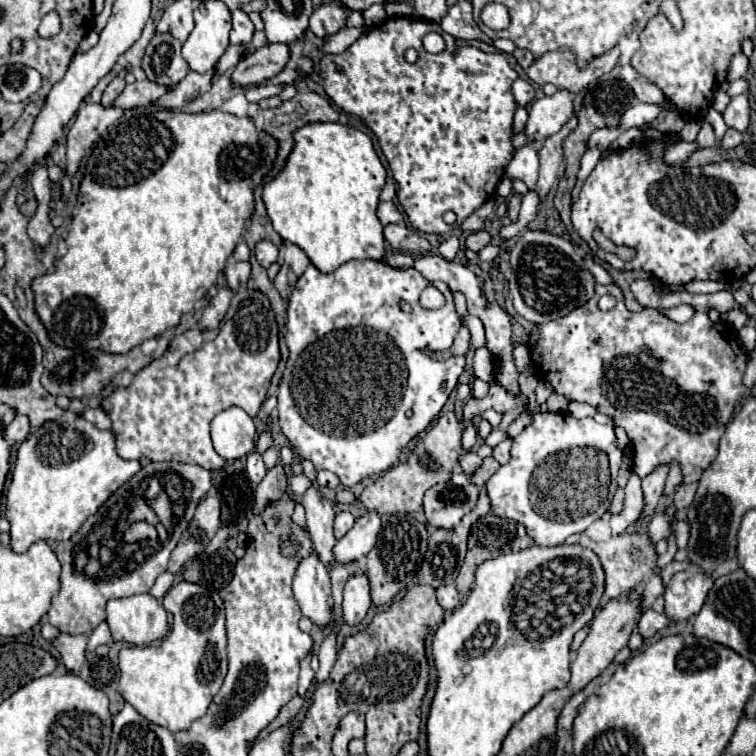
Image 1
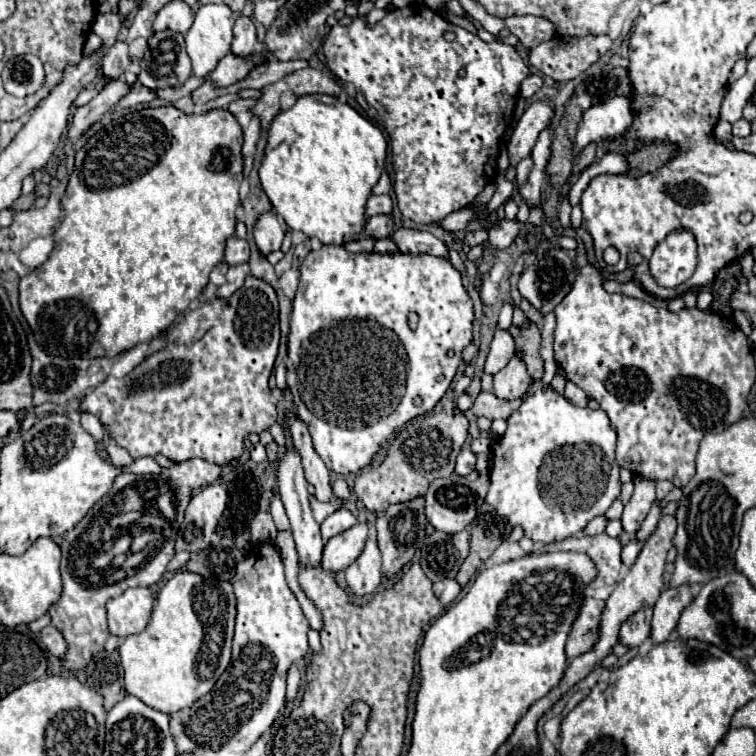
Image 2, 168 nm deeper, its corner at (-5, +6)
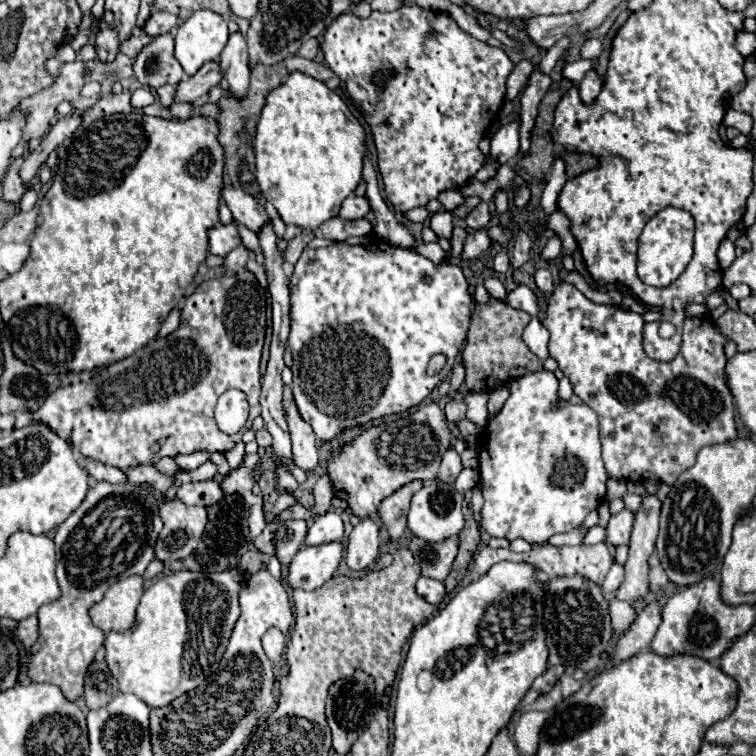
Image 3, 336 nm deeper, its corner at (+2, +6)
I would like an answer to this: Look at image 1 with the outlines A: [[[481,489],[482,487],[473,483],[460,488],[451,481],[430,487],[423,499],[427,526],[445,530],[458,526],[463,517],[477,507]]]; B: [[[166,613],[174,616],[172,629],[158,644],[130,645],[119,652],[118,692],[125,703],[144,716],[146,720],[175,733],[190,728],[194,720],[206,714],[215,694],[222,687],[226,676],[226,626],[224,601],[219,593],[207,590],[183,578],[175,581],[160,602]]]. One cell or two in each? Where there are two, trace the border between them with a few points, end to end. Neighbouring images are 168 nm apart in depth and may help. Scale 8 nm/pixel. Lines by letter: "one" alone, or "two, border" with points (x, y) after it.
A: one
B: one

